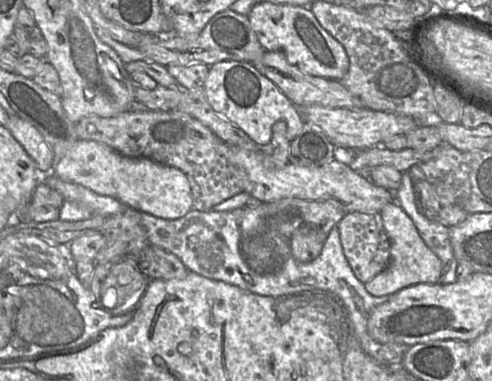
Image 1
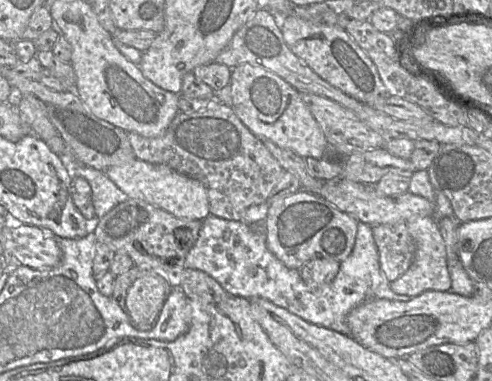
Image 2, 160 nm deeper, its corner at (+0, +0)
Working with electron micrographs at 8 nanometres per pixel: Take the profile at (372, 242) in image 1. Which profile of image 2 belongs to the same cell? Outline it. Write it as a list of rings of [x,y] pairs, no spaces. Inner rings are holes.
[[[406,223],[372,226],[379,264],[389,282],[401,277],[411,266],[416,245]]]

